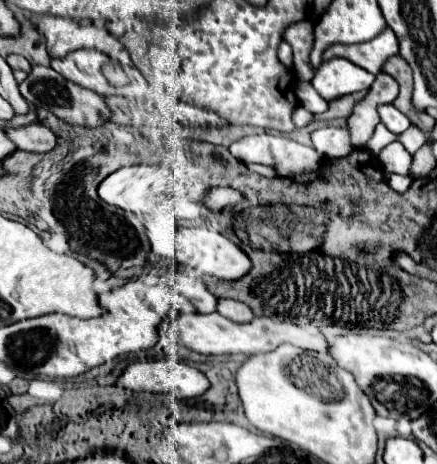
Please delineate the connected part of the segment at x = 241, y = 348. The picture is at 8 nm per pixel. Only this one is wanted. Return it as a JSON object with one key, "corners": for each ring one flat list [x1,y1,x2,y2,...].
{"corners":[[177,314,169,316,165,324,165,340,169,338,179,338,187,348,199,352,199,354,259,354,259,352,271,352,277,346,289,342,293,346,305,348,305,350,315,350,315,352,327,352,327,340,321,334,311,334,307,330,301,330,295,324,289,322,279,322,267,316,253,318,247,324,235,324,231,320,225,320,221,314]]}

